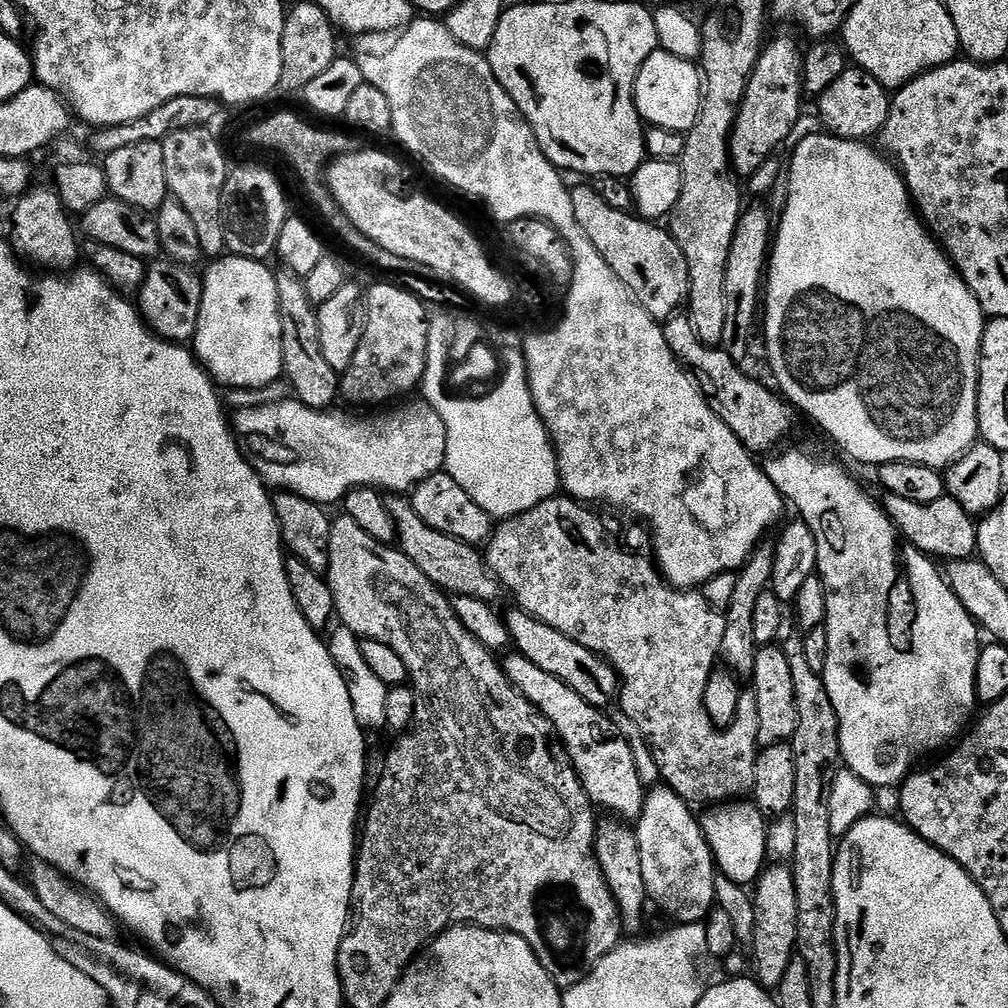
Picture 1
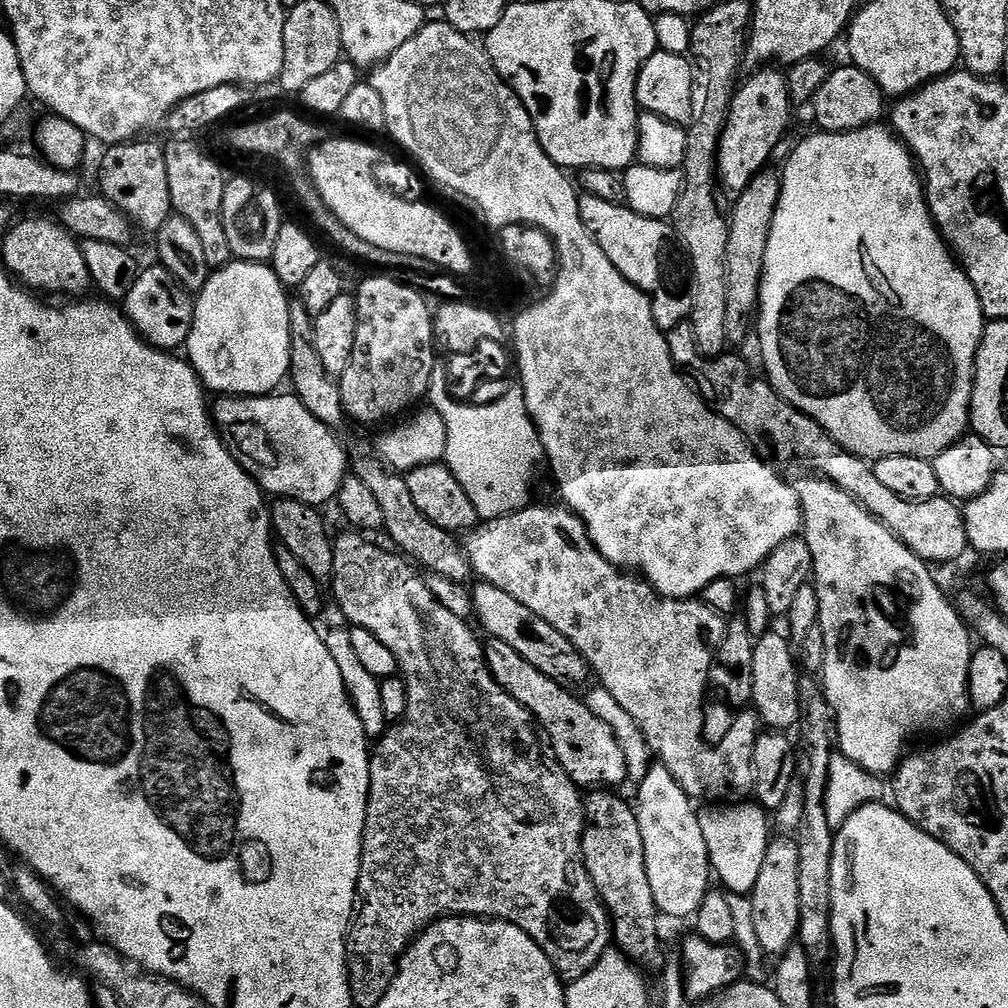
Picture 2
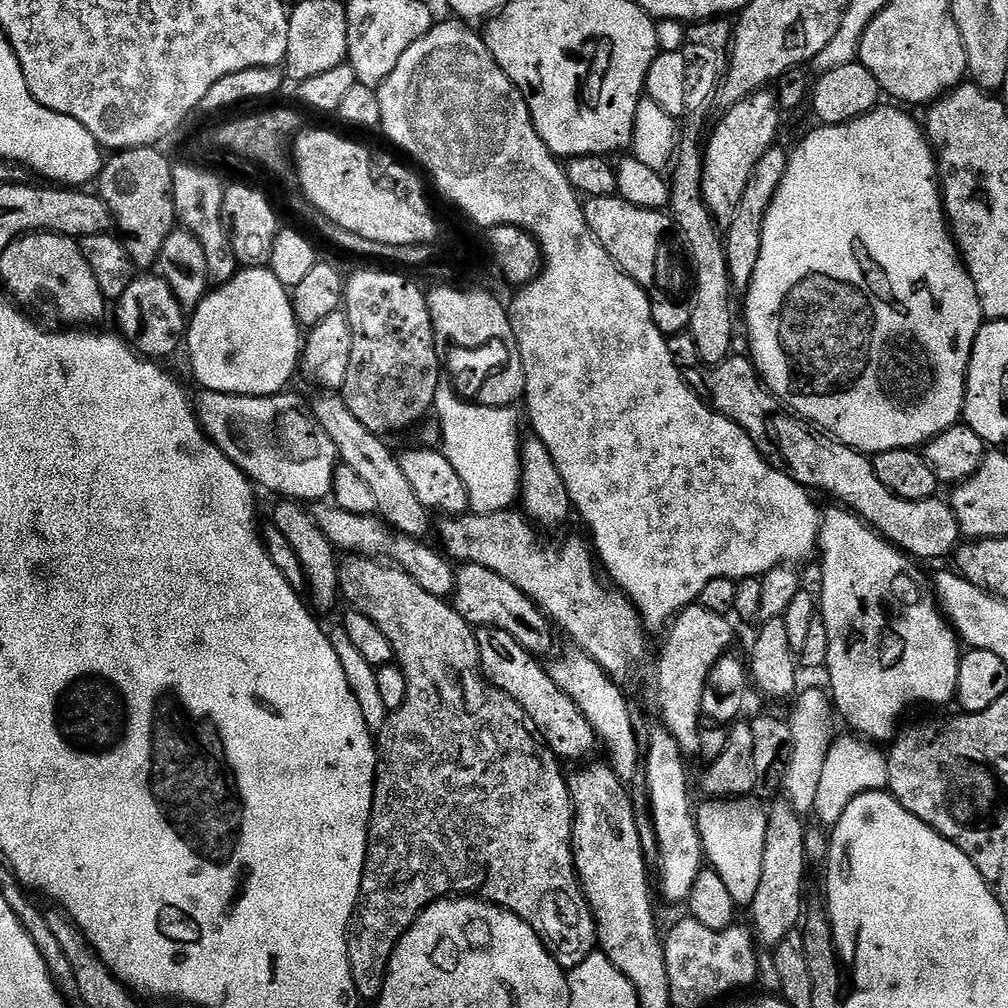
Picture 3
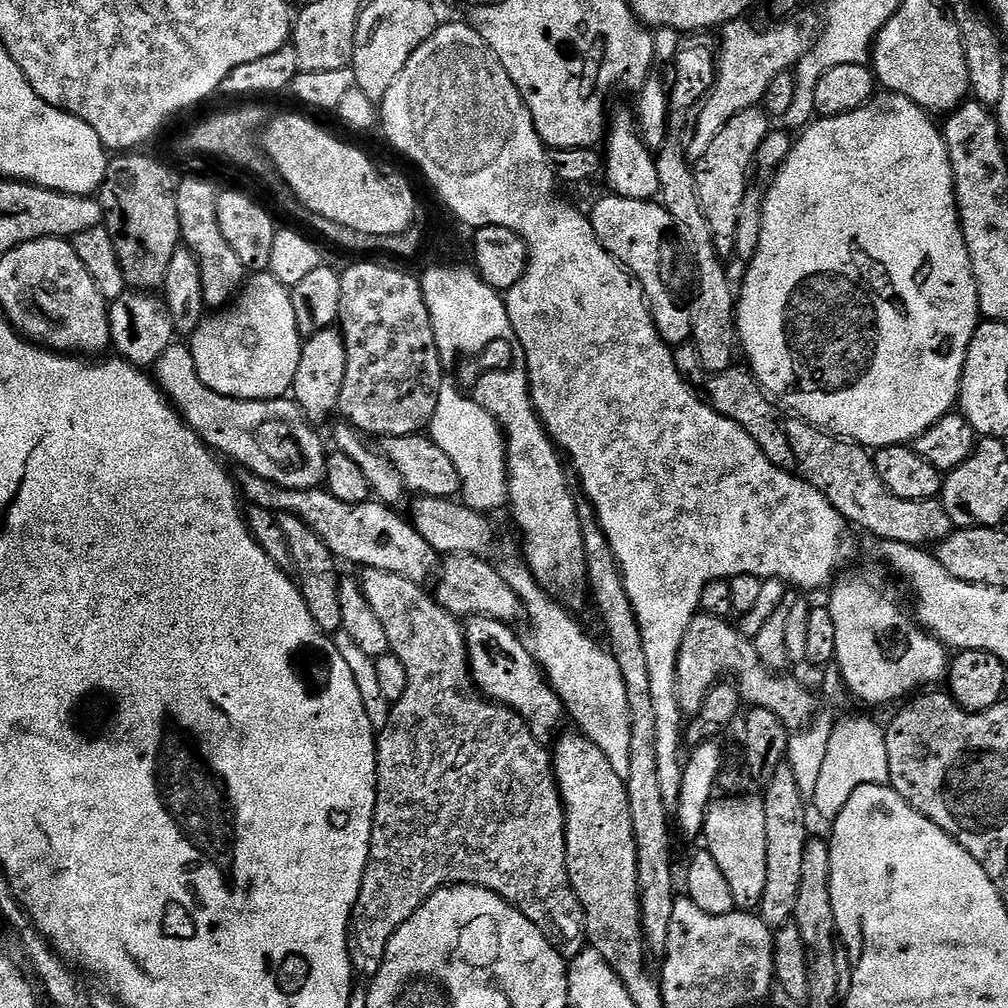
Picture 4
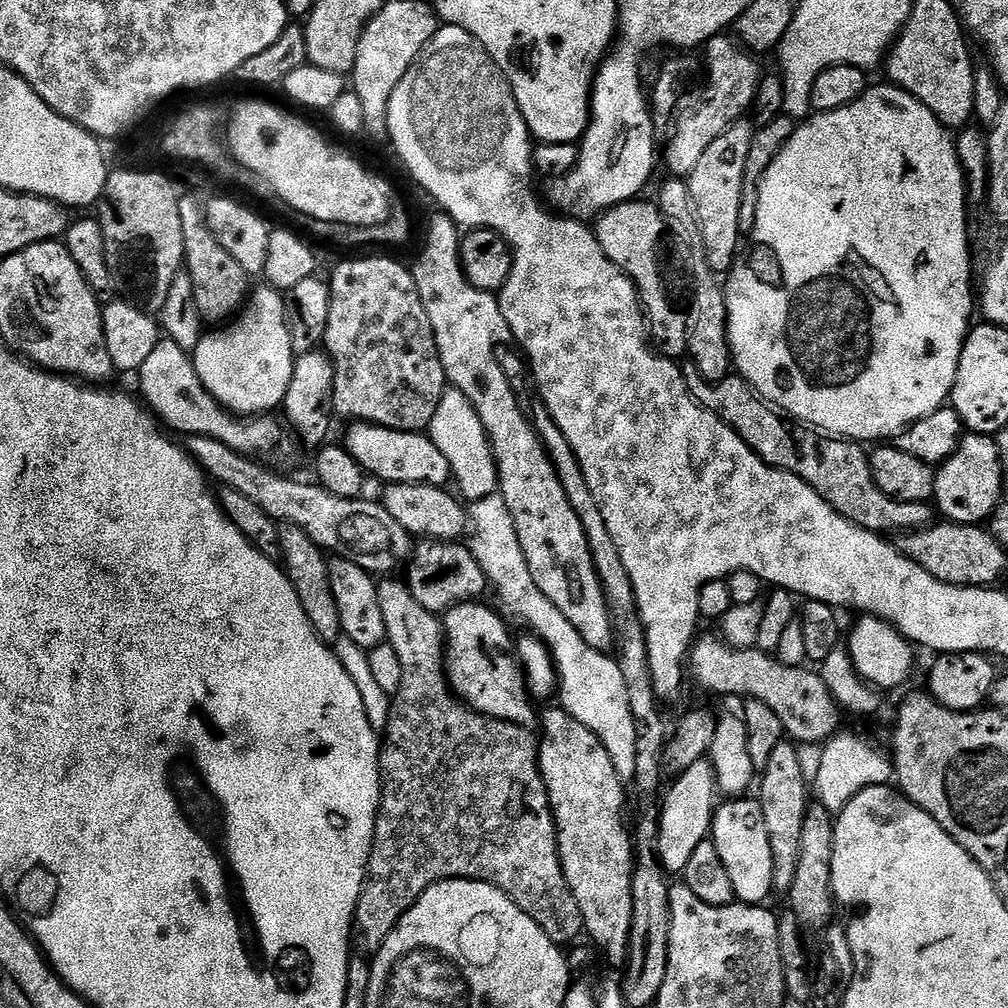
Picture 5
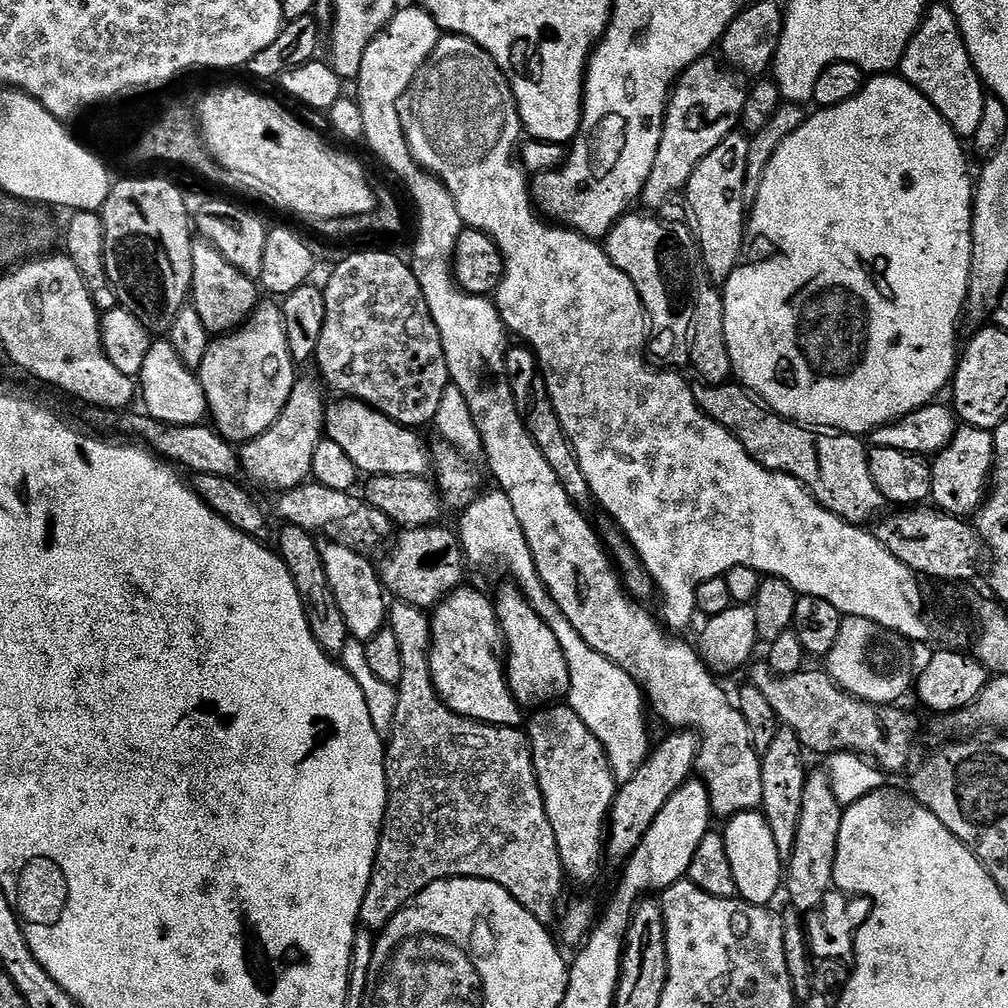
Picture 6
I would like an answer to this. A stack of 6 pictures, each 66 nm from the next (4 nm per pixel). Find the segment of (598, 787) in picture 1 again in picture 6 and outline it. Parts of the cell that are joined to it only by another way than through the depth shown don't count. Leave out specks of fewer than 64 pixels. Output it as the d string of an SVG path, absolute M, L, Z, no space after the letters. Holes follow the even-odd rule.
M461 586L449 592L430 612L432 647L428 650L428 665L436 693L454 714L477 720L483 724L497 724L503 728L520 728L525 723L526 712L516 703L508 685L506 649L496 618L496 605L476 588Z

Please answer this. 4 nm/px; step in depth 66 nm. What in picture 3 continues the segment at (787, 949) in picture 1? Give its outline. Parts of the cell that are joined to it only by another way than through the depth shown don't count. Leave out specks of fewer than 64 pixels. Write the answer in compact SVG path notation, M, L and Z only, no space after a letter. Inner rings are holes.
M776 798L771 801L766 826L766 846L762 850L762 882L758 882L758 894L754 896L754 902L750 905L753 924L751 927L761 945L780 944L782 938L786 938L786 934L797 931L805 915L804 875L807 874L808 868L810 869L810 861L806 854L804 823L787 799Z

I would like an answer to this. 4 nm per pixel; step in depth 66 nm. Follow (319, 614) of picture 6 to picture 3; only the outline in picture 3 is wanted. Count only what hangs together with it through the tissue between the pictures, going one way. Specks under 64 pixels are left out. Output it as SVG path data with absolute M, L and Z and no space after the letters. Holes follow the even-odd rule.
M287 498L281 499L279 503L280 505L273 510L272 516L270 516L270 522L274 526L278 526L278 530L282 530L282 534L290 541L294 554L298 554L298 562L302 562L302 570L306 574L308 583L306 592L307 595L312 595L311 607L317 613L328 612L335 606L336 600L341 599L338 550L330 542L330 538L326 538L326 534L322 534L315 515L309 509L307 512L304 509L307 507L303 503Z

